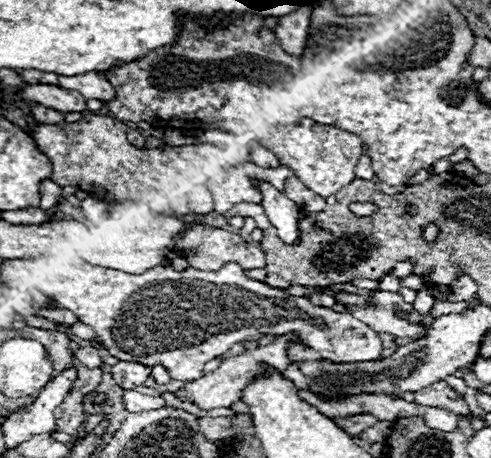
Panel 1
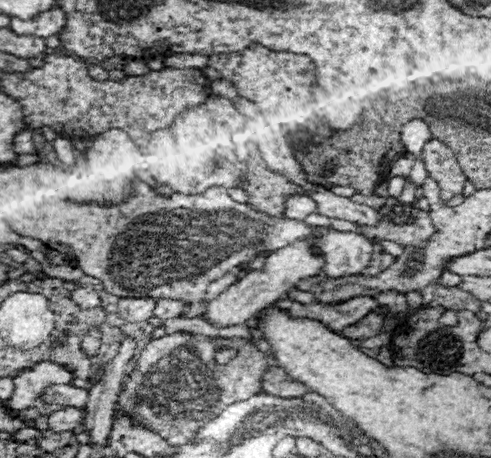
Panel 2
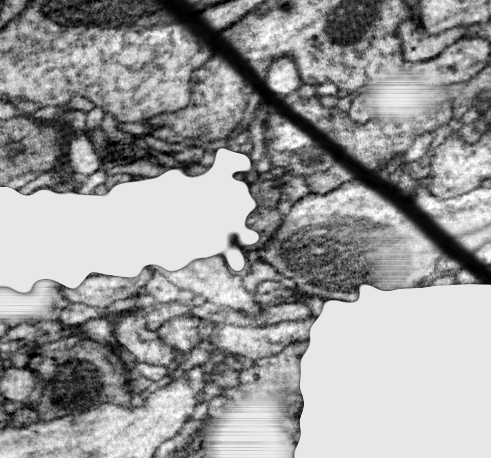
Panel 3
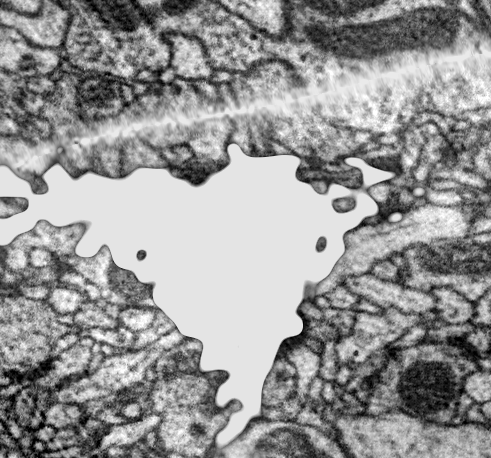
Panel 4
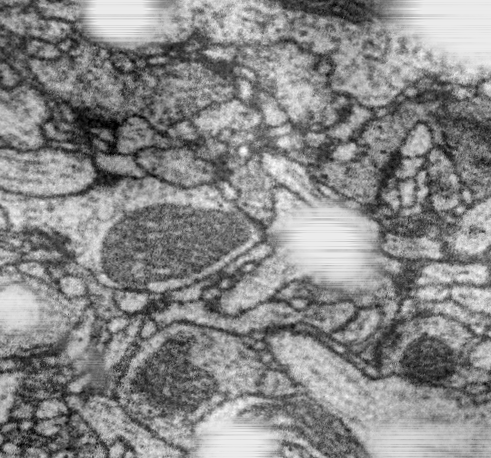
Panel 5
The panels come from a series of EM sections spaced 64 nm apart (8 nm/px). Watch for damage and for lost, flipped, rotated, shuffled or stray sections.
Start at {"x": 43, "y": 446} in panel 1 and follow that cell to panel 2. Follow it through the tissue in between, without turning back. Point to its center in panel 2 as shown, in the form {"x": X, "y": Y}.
{"x": 62, "y": 395}

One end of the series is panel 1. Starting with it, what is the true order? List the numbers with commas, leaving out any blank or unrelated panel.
1, 2, 5, 3, 4

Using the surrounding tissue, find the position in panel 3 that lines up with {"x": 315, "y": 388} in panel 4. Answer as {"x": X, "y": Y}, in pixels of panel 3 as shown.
{"x": 187, "y": 384}

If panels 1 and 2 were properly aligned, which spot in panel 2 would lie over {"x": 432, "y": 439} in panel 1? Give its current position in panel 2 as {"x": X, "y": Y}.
{"x": 442, "y": 339}

